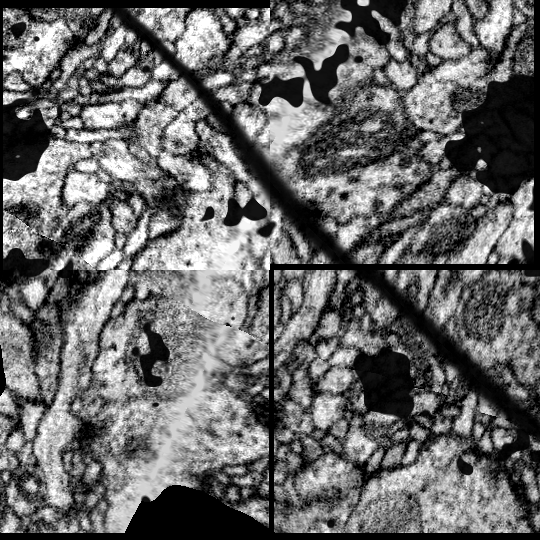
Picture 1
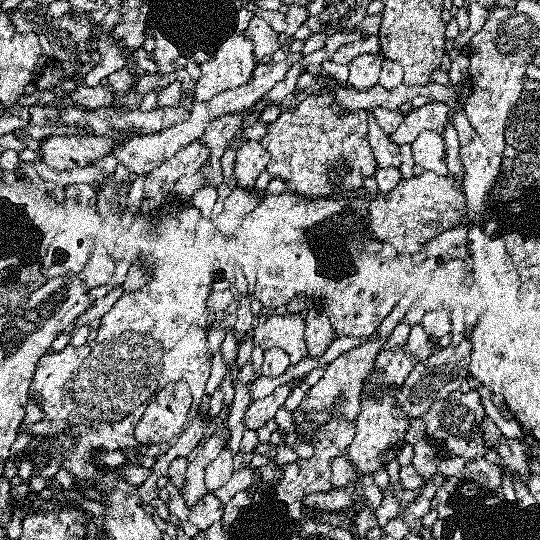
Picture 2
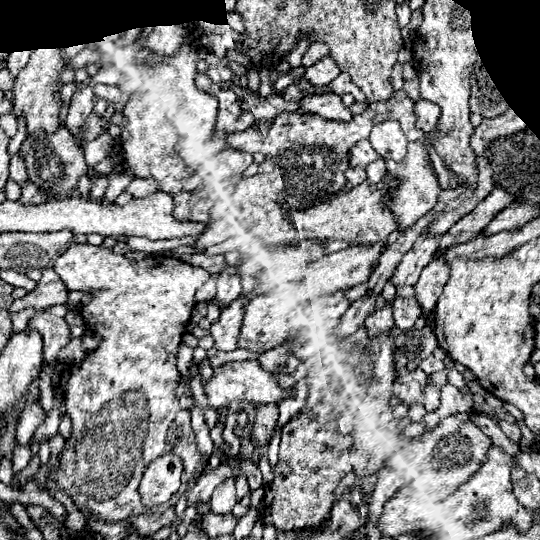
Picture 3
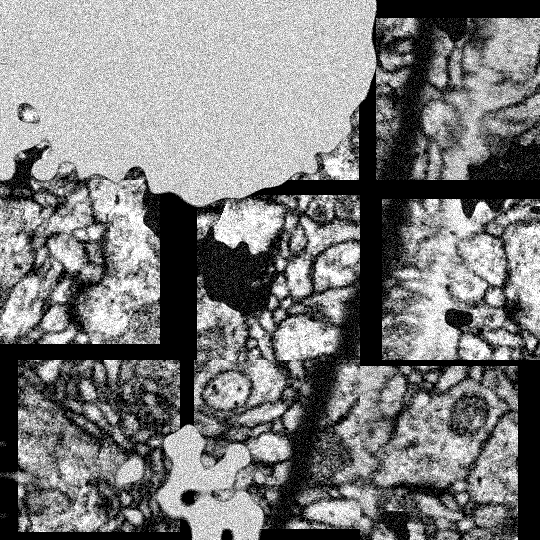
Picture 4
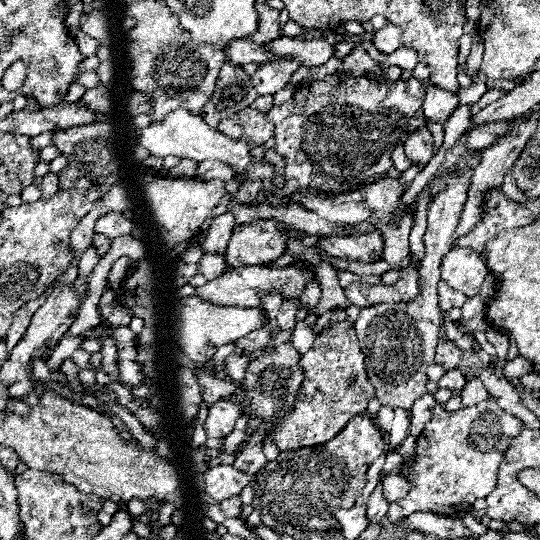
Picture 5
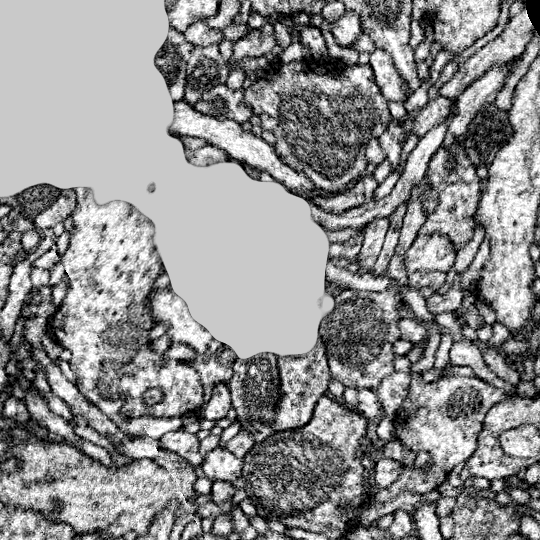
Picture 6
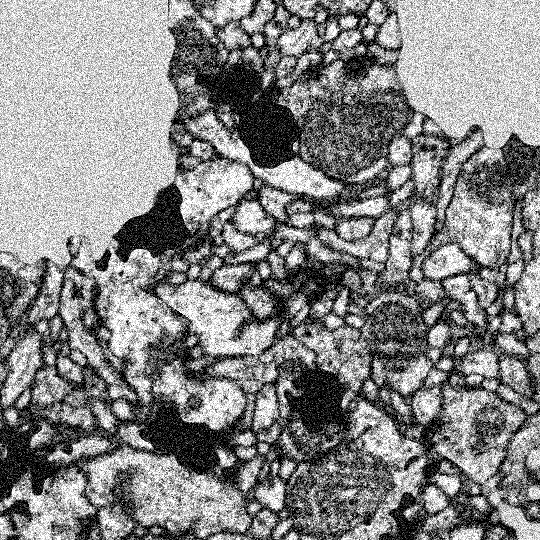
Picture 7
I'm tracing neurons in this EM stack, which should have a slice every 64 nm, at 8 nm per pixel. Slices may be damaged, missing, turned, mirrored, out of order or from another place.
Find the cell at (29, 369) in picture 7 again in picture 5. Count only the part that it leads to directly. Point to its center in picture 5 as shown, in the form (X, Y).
(53, 319)

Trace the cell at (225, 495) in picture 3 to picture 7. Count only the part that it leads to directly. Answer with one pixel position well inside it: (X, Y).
(267, 402)

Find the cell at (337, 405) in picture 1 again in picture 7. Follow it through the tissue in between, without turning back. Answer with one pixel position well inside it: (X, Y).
(271, 495)

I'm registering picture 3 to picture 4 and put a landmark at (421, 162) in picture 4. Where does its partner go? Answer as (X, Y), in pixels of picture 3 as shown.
(376, 176)

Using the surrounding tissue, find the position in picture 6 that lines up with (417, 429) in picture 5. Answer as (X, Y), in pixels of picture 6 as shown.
(388, 410)

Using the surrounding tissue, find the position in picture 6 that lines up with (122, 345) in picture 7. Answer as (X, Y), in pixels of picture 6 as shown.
(82, 364)

